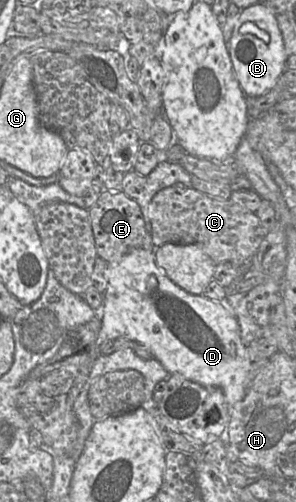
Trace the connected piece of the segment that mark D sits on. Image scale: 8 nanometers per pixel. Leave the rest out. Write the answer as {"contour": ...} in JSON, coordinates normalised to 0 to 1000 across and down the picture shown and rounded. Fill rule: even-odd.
{"contour":[[[493,496],[446,498],[402,520],[368,524],[358,558],[348,606],[321,618],[341,637],[334,705],[345,681],[429,671],[493,689],[571,745],[608,745],[682,769],[736,773],[777,811],[828,791],[841,773],[838,703],[814,679],[801,633],[764,608],[764,598],[723,600],[686,586],[655,588],[611,574],[534,530],[520,502]]]}

